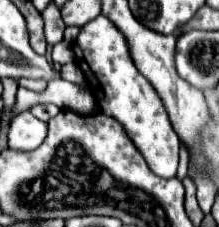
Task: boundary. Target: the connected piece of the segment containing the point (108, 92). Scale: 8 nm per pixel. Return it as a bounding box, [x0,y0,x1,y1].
[72,16,179,178]

